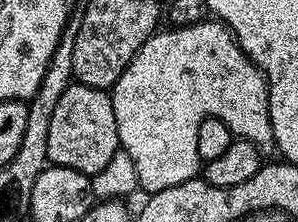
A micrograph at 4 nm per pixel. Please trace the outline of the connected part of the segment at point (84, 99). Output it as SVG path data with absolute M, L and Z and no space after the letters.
M70 83L63 91L63 95L59 95L59 103L55 103L55 112L51 114L51 127L47 131L47 155L50 162L63 167L71 167L80 173L100 175L104 174L107 163L120 149L121 140L115 123L112 96L103 89Z

